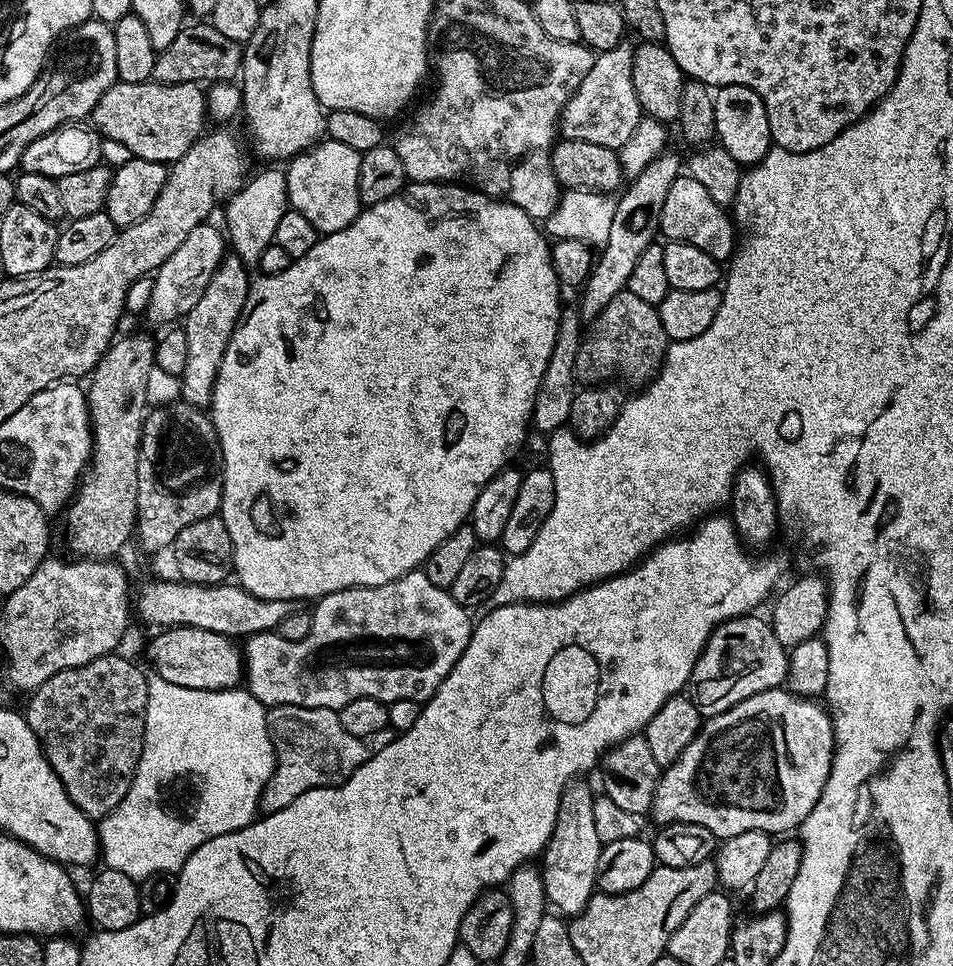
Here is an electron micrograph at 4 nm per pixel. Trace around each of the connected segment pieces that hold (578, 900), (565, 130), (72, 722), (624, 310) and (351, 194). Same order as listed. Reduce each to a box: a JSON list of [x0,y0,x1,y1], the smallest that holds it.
[[540,782,601,917],[559,43,642,150],[26,655,148,818],[576,292,670,386],[286,139,362,234]]

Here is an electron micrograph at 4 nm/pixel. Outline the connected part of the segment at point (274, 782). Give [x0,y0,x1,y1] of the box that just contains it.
[260,706,398,813]

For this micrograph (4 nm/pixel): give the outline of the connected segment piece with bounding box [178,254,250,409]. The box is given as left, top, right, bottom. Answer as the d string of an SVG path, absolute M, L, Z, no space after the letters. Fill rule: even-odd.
M234 254L225 255L220 261L218 270L206 282L206 290L188 315L183 317L182 327L186 334L189 360L186 370L178 378L183 403L192 404L195 408L207 409L212 402L214 382L218 378L218 370L222 366L222 354L226 354L226 346L234 334L236 324L240 320L242 310L246 306L248 286L250 283L249 265L243 264Z

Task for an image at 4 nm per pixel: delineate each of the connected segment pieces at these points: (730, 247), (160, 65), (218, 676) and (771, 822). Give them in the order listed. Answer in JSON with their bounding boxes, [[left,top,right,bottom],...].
[[660,174,738,262],[152,22,244,84],[148,626,244,690],[651,686,835,838]]

